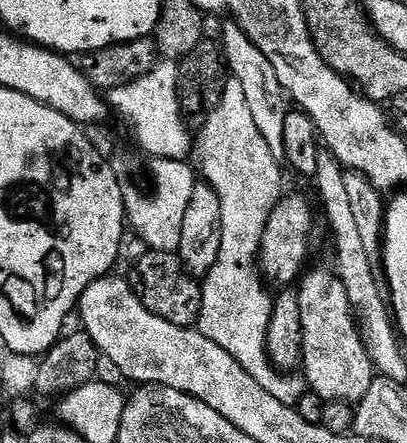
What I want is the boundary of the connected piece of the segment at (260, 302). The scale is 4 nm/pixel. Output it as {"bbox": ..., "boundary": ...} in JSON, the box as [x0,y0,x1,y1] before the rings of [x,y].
{"bbox":[190,77,307,405],"boundary":[[[230,77],[228,83],[225,84],[223,98],[219,106],[204,119],[198,131],[200,132],[199,134],[196,133],[192,143],[190,161],[195,172],[218,194],[222,228],[219,255],[210,272],[204,276],[201,282],[201,307],[198,309],[197,329],[205,337],[222,346],[223,350],[231,353],[232,357],[260,385],[268,390],[269,394],[274,394],[275,398],[285,404],[298,405],[298,401],[304,396],[305,392],[307,394],[304,377],[280,372],[271,365],[267,354],[266,336],[272,318],[274,297],[265,288],[266,283],[258,261],[262,236],[268,218],[270,218],[275,205],[283,196],[283,190],[281,190],[283,186],[282,165],[271,154],[267,142],[265,142],[261,132],[256,127],[256,123],[254,123],[243,84],[233,77]]]}

